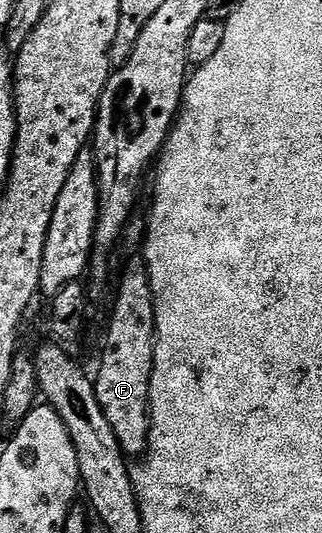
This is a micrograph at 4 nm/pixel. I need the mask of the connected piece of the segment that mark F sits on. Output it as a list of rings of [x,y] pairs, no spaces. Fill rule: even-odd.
[[[145,262],[130,263],[126,267],[126,272],[122,275],[122,280],[118,283],[118,296],[114,299],[114,308],[110,311],[110,324],[106,327],[106,348],[102,351],[102,368],[94,379],[96,389],[96,401],[100,401],[100,409],[104,411],[104,417],[108,417],[108,425],[112,425],[112,433],[116,433],[116,441],[120,441],[122,454],[127,457],[142,457],[146,454],[147,447],[150,446],[150,382],[152,381],[152,369],[154,368],[154,322],[156,313],[154,312],[154,294],[150,288],[150,273]]]

